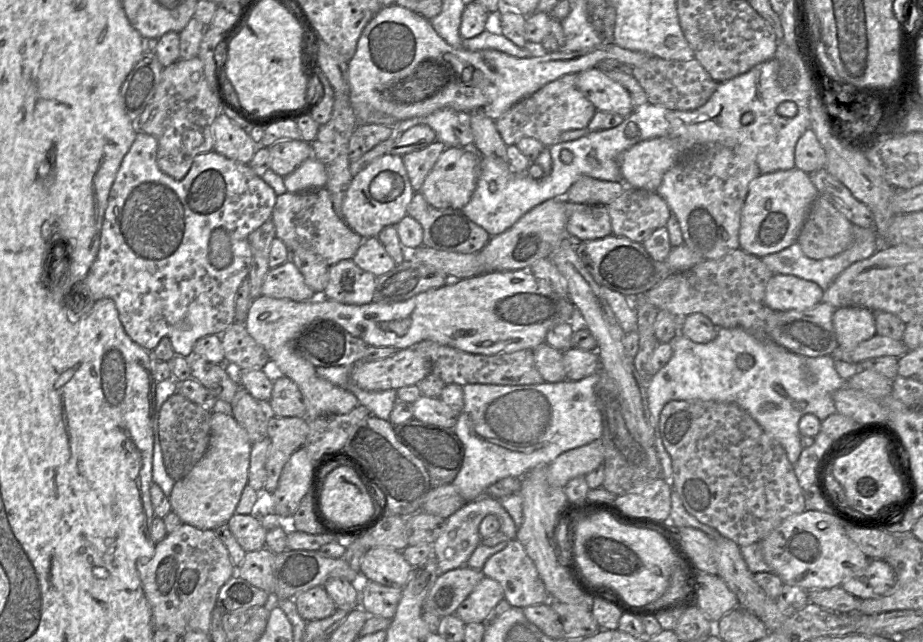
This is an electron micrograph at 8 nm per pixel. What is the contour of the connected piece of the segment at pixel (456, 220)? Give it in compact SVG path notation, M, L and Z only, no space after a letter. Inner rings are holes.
M416 192L408 205L407 215L414 218L423 228L422 245L436 250L472 254L479 252L491 236L481 226L470 220L459 209L438 209L430 205L425 197Z

